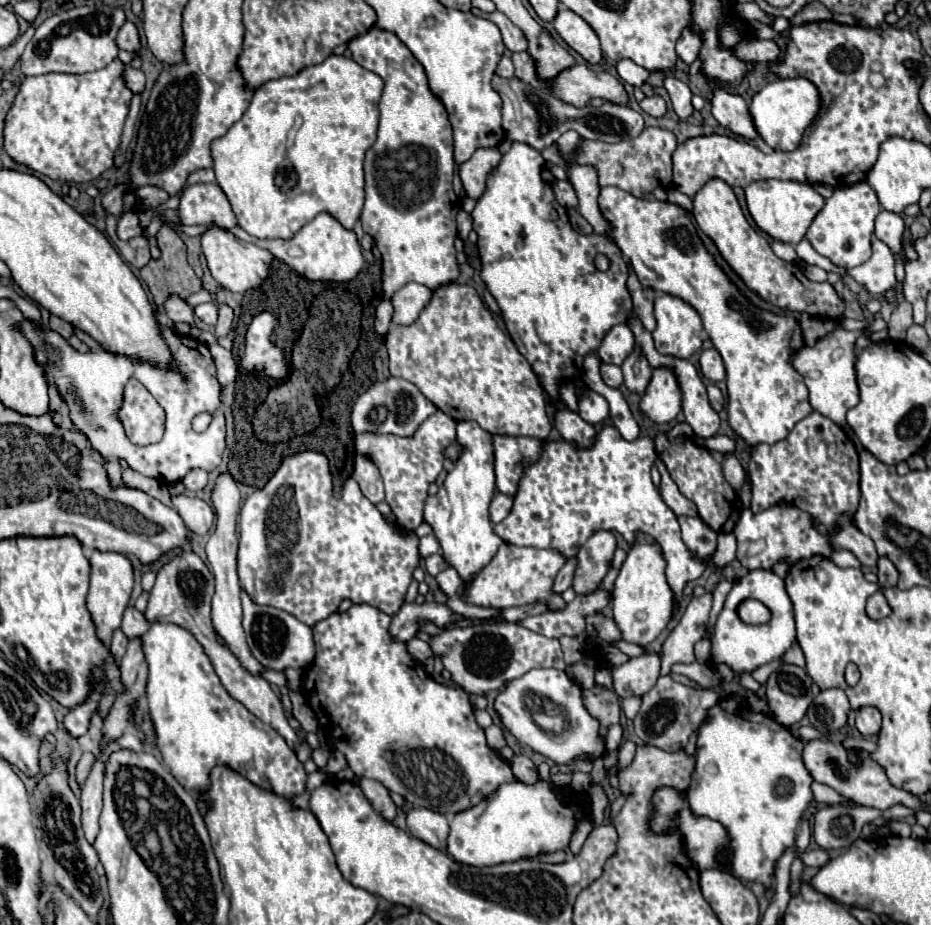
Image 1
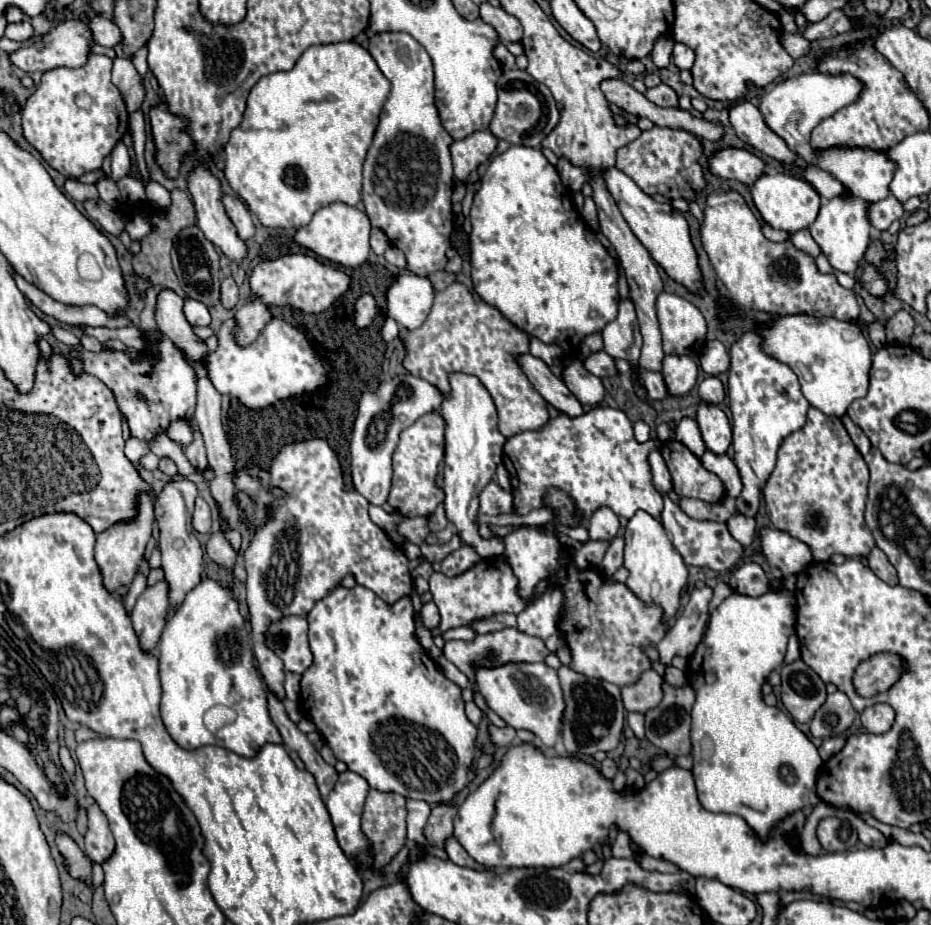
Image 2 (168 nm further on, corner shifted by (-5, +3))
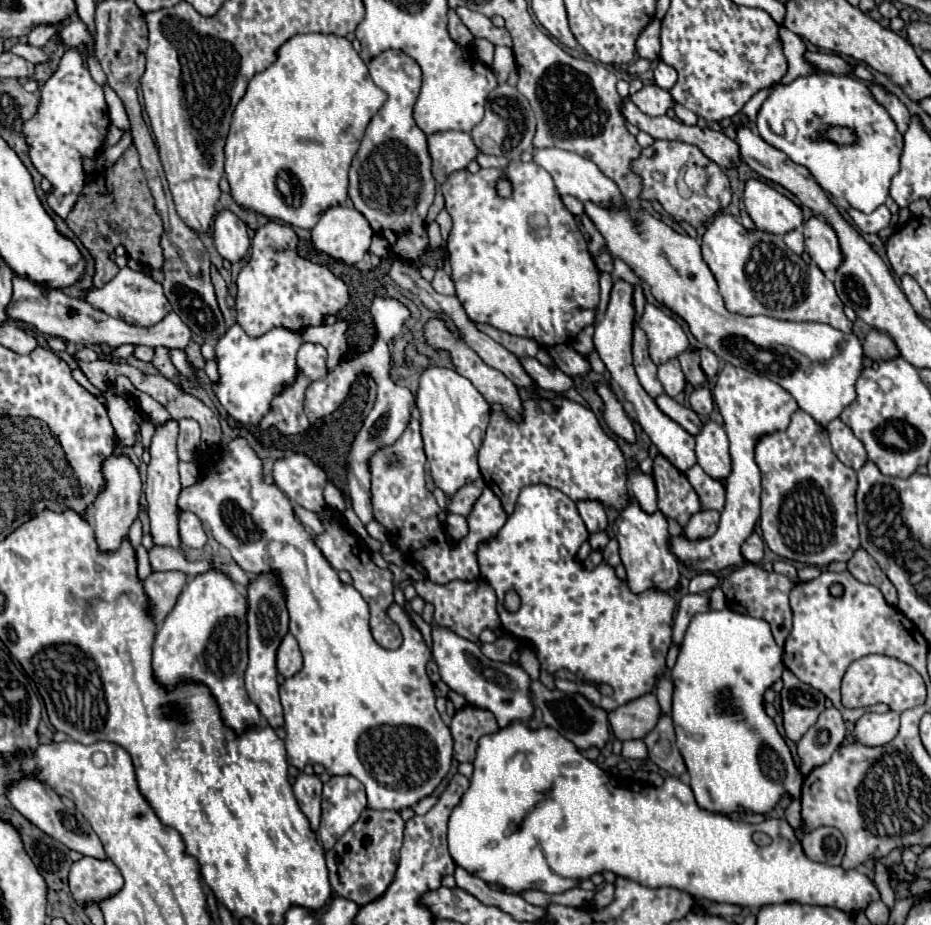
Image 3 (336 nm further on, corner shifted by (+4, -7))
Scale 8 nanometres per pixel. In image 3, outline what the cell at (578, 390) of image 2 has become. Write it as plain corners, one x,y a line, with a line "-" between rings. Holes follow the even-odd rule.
522,358
520,362
522,362
524,370
534,378
534,382
542,390
550,390
550,392
556,392
556,394
564,394
564,392
568,392
574,386
574,380
568,374
560,372
560,368
542,366
536,358

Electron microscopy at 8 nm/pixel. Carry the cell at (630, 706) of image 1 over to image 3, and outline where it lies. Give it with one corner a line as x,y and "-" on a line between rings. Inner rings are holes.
626,740
622,746
622,756
624,758
636,758
636,760
644,760
648,754
646,744
642,740

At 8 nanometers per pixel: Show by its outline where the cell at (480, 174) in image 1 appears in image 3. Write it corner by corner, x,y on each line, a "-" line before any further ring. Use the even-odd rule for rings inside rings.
438,132
428,136
432,156
432,174
438,184
444,184
452,172
464,170
478,154
474,140
466,132

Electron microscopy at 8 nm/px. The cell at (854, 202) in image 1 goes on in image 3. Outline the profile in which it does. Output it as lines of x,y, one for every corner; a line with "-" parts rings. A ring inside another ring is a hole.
812,216
802,226
804,244
810,258
818,264
818,268
826,272
836,272
836,268
844,262
844,254
840,252
840,242
834,228
818,216

